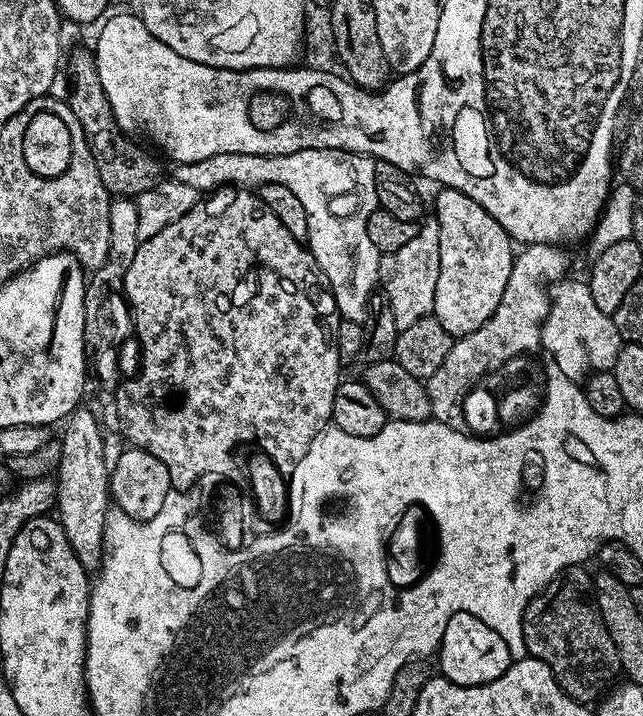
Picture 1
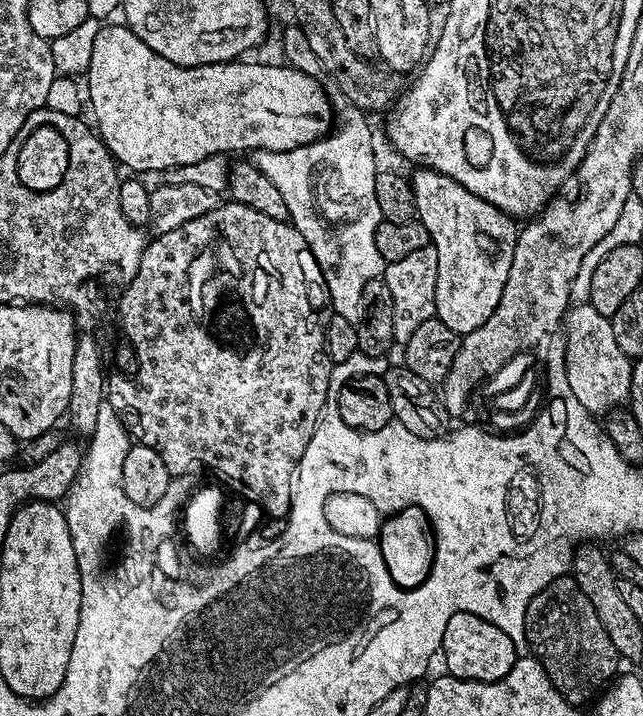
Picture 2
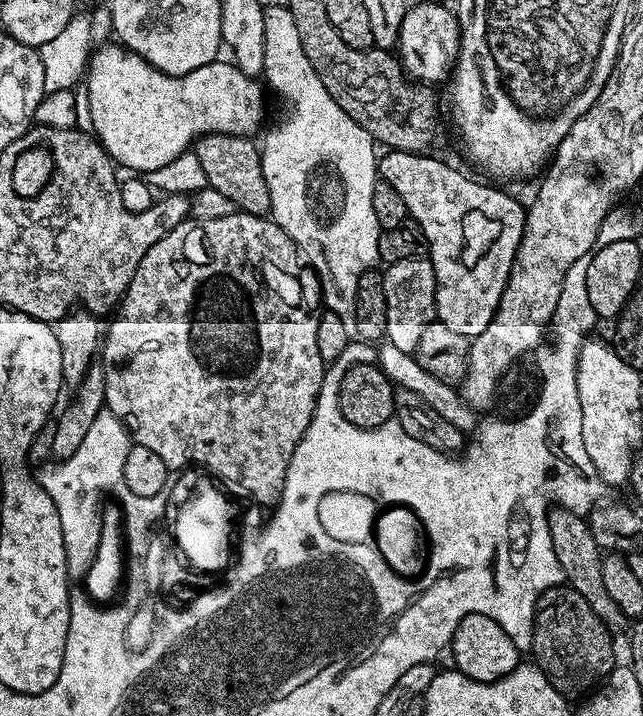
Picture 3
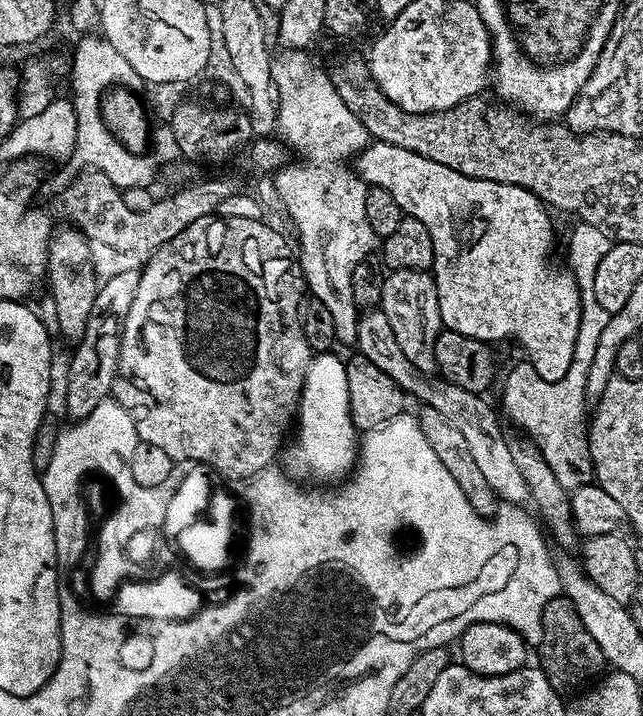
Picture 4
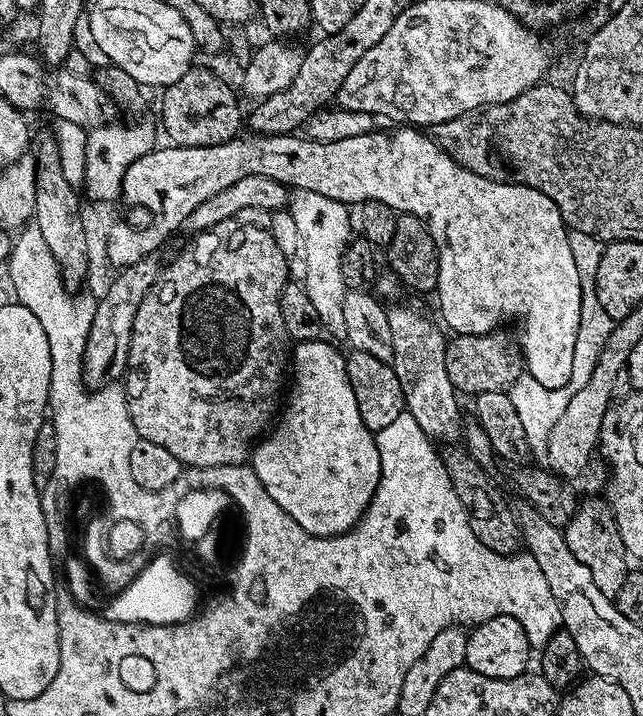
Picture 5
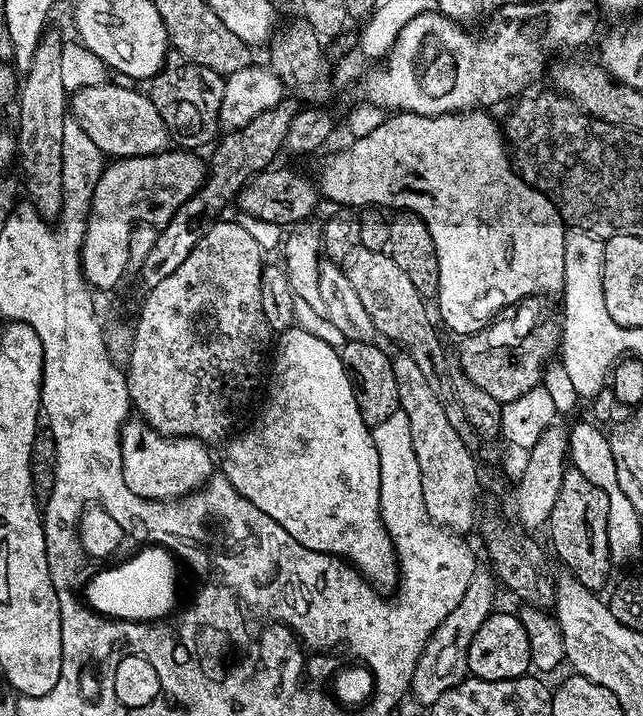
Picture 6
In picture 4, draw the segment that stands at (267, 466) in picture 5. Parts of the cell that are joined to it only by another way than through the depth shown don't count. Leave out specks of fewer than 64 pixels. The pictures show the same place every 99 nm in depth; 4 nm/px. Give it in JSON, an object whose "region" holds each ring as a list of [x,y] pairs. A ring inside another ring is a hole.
{"region":[[[335,351],[322,352],[313,355],[310,366],[306,370],[306,378],[300,395],[300,406],[294,421],[294,436],[296,432],[296,445],[289,447],[288,460],[292,468],[309,476],[312,480],[336,480],[340,482],[353,471],[358,459],[358,429],[354,426],[350,414],[350,390],[346,386],[345,361],[336,357]]]}

